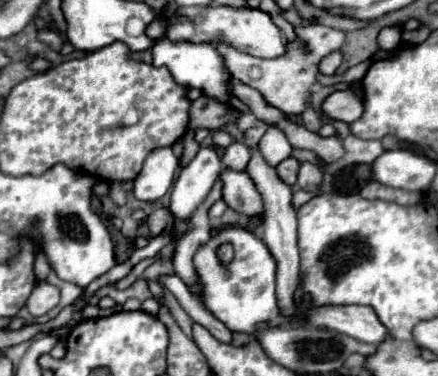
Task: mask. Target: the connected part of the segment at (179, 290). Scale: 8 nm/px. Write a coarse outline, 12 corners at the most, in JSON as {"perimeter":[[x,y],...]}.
{"perimeter":[[176,275],[162,285],[196,323],[204,325],[218,341],[232,343],[232,331],[188,291]]}

